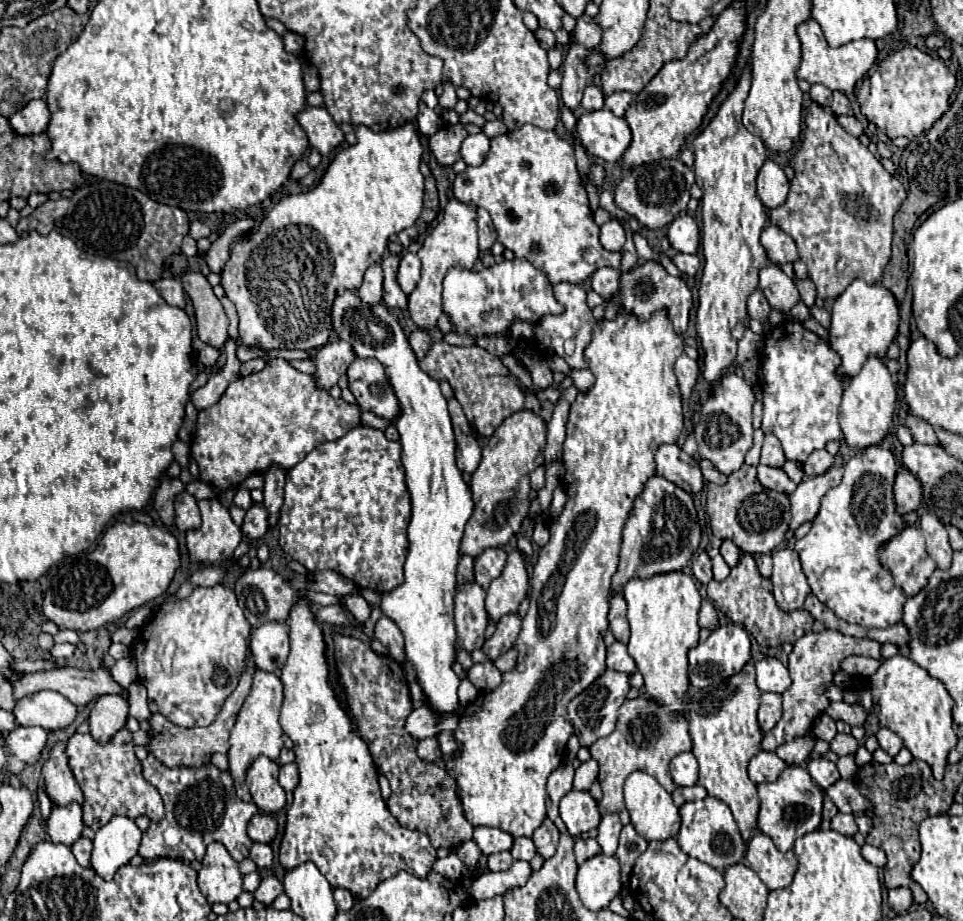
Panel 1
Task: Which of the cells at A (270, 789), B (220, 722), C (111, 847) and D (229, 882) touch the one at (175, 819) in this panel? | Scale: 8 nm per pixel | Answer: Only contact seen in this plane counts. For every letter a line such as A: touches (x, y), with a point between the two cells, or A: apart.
A: touches (256, 805)
B: touches (176, 765)
C: touches (140, 842)
D: touches (224, 847)

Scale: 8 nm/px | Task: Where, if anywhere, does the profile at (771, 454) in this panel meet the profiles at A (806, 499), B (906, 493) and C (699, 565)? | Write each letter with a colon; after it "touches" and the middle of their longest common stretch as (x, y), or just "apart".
A: apart
B: apart
C: apart

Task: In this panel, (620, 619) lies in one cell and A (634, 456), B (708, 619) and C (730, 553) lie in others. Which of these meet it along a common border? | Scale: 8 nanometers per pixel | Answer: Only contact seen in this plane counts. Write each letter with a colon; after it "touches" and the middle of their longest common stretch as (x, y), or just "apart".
A: touches (608, 612)
B: apart
C: apart

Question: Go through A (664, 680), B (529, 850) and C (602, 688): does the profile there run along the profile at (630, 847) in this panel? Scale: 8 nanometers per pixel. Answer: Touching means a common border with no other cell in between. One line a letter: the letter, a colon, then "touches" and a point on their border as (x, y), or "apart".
A: apart
B: apart
C: apart

